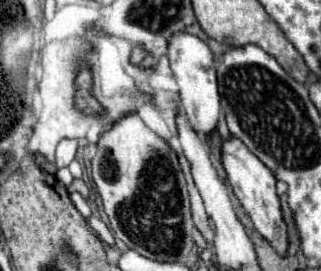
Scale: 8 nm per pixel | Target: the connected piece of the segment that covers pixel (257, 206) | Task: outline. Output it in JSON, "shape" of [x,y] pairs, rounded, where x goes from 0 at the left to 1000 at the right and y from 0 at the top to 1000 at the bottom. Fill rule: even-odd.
{"shape":[[[729,506],[698,520],[698,535],[692,535],[692,601],[698,601],[704,646],[710,646],[710,675],[729,705],[729,720],[741,727],[748,756],[760,764],[760,779],[779,793],[798,852],[847,904],[847,919],[866,941],[891,941],[897,830],[879,801],[872,727],[860,712],[860,653],[847,646],[847,631],[798,572],[785,572],[748,513],[729,513]]]}

